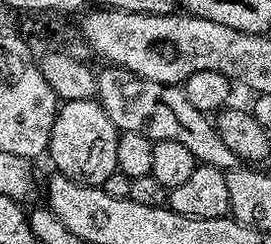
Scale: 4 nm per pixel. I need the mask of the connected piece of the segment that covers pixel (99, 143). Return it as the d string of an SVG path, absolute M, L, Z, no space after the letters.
M95 99L64 102L58 108L55 123L51 127L47 157L53 160L52 168L70 181L99 187L107 179L107 175L117 172L115 147L118 132L115 123L107 119L107 111L103 111L103 107Z

